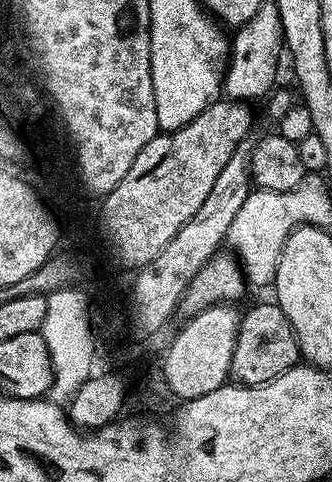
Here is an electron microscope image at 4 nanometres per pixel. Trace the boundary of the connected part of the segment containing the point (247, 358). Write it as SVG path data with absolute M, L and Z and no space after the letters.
M273 301L258 303L247 315L245 312L241 316L230 362L230 374L239 384L258 387L261 383L280 377L280 373L295 366L299 359L298 342L294 331L277 303Z

